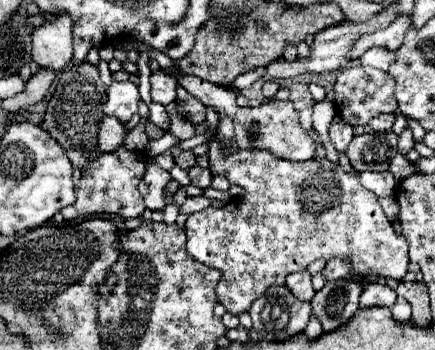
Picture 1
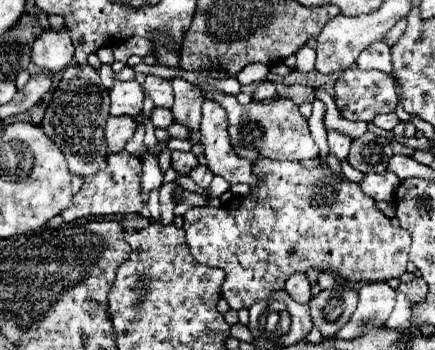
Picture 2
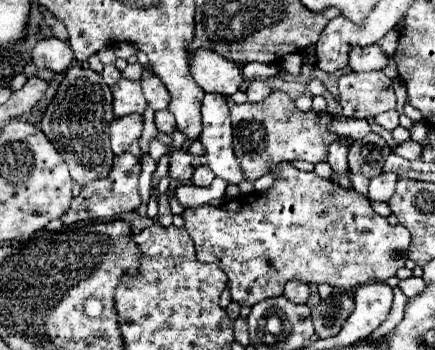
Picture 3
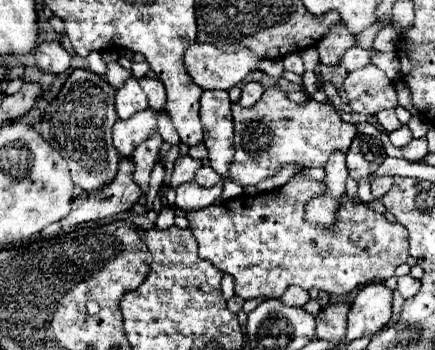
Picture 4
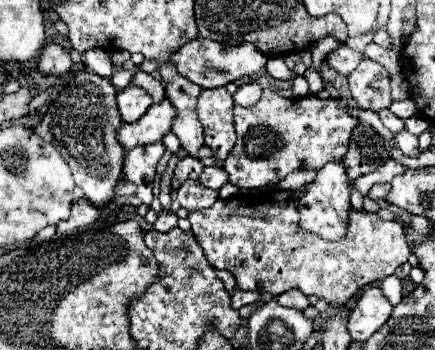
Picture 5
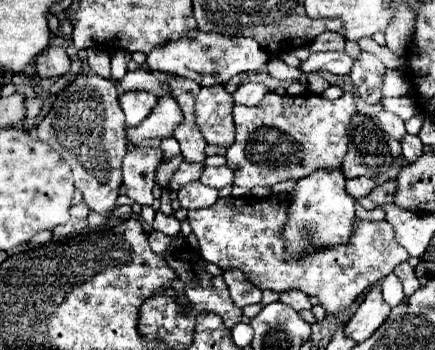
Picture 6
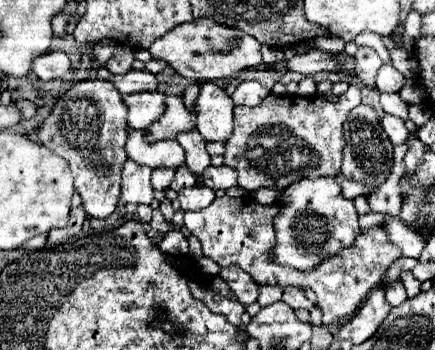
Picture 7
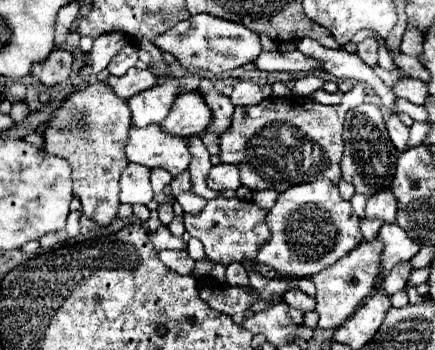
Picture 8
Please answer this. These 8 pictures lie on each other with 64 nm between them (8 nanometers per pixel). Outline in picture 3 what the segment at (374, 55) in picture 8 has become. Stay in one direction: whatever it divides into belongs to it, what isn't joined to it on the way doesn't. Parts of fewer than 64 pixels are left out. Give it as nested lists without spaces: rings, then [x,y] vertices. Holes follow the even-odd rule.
[[[346,72],[338,80],[338,104],[346,118],[374,118],[396,108],[392,80],[384,72]]]

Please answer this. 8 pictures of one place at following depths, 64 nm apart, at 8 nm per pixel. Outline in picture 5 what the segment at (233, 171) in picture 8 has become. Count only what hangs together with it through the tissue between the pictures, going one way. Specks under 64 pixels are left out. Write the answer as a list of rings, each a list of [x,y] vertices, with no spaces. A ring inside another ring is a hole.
[[[206,166],[204,172],[200,174],[198,178],[200,184],[204,184],[206,188],[214,188],[214,190],[220,190],[222,184],[228,182],[228,174],[224,172],[224,168],[218,168],[218,166]]]

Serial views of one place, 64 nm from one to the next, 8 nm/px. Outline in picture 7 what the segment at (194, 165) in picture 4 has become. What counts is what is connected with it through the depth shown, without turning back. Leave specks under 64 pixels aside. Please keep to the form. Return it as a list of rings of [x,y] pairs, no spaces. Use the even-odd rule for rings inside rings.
[[[180,166],[180,168],[176,170],[176,176],[174,176],[170,188],[176,190],[176,192],[180,192],[182,188],[188,188],[188,186],[192,186],[192,184],[196,184],[196,174],[190,172],[188,166]]]

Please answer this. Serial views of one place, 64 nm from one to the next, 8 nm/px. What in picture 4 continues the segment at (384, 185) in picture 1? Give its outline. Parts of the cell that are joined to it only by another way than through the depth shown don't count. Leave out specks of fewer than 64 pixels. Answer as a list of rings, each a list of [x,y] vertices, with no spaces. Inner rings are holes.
[[[374,178],[372,180],[372,196],[382,198],[392,188],[392,178]]]

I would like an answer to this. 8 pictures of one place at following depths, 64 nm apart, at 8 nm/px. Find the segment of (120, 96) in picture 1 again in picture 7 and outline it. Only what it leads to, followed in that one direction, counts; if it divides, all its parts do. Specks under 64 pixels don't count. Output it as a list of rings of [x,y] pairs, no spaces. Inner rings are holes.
[[[138,92],[122,98],[128,108],[128,126],[144,130],[148,124],[158,120],[164,112],[164,94],[162,92]]]

